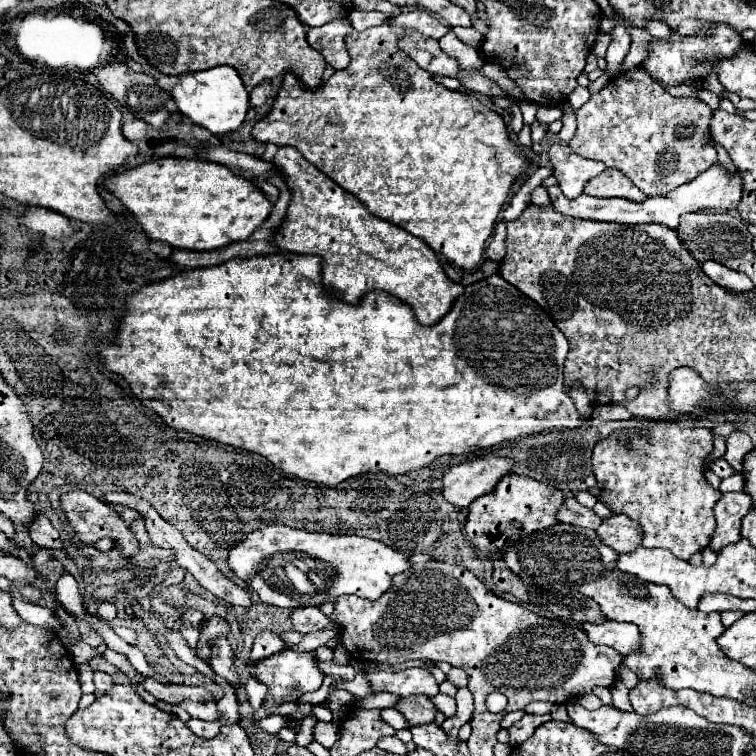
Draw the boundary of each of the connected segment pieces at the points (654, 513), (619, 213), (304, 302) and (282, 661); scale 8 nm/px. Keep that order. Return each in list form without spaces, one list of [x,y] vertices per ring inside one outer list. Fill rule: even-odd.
[[[641,419],[635,427],[617,429],[609,437],[601,439],[593,449],[593,475],[603,489],[601,501],[613,507],[613,513],[625,513],[643,527],[643,547],[669,549],[679,559],[691,559],[693,553],[703,551],[711,541],[715,529],[713,507],[721,493],[713,489],[703,475],[703,459],[713,451],[713,435],[707,427],[701,427],[697,419],[689,421],[653,421]]]
[[[715,163],[705,173],[695,177],[695,181],[689,181],[687,185],[681,185],[673,189],[667,195],[659,197],[647,197],[643,203],[633,203],[627,199],[599,199],[591,195],[581,195],[577,199],[567,199],[559,187],[549,187],[551,205],[555,211],[575,217],[575,219],[589,219],[589,221],[607,221],[607,223],[621,223],[621,225],[637,225],[637,223],[661,223],[667,227],[677,227],[679,219],[687,213],[697,213],[703,209],[737,209],[741,203],[743,193],[743,177],[739,173],[729,173],[723,165]]]
[[[275,253],[249,259],[231,259],[221,265],[191,269],[169,277],[161,283],[153,283],[135,293],[129,303],[129,313],[119,325],[117,345],[103,343],[101,359],[105,367],[119,373],[131,385],[131,391],[141,399],[145,407],[151,407],[163,421],[175,429],[185,429],[193,435],[213,439],[223,445],[247,449],[267,457],[275,467],[285,473],[335,487],[341,481],[379,469],[389,475],[403,475],[427,467],[437,457],[443,455],[463,455],[479,449],[489,449],[505,441],[515,441],[525,435],[537,435],[553,429],[573,429],[579,417],[569,413],[555,415],[547,403],[565,403],[567,395],[563,391],[563,363],[569,351],[565,335],[555,327],[553,319],[529,297],[525,297],[517,287],[507,283],[501,275],[491,275],[483,281],[465,287],[465,293],[455,299],[453,307],[445,317],[433,325],[421,325],[415,319],[411,307],[385,291],[371,291],[361,297],[361,301],[345,303],[327,293],[321,281],[321,257],[317,255],[297,255],[297,253]]]
[[[291,647],[283,649],[281,653],[277,655],[271,655],[267,659],[263,659],[261,663],[257,665],[249,665],[247,671],[259,679],[261,683],[265,683],[271,691],[269,691],[269,697],[265,701],[265,705],[273,711],[275,705],[279,703],[285,703],[285,701],[297,701],[299,695],[303,695],[305,691],[317,691],[323,683],[323,673],[319,669],[319,663],[315,659],[315,653],[313,651],[295,651]],[[293,689],[297,689],[293,693]]]

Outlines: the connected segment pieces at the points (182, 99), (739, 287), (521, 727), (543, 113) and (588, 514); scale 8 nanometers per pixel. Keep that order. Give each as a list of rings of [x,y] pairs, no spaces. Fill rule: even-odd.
[[[227,65],[179,75],[179,83],[171,89],[171,95],[183,115],[187,115],[193,123],[209,129],[215,135],[237,131],[249,111],[249,93],[237,69],[231,69]]]
[[[705,261],[701,263],[701,269],[705,271],[705,275],[709,279],[713,279],[717,285],[729,289],[729,291],[735,291],[735,293],[741,293],[741,291],[747,291],[747,289],[753,289],[755,285],[751,283],[749,277],[745,277],[743,273],[737,273],[733,269],[727,269],[723,265],[719,265],[717,261]]]
[[[525,713],[523,719],[519,719],[517,723],[513,723],[513,725],[509,727],[511,745],[527,741],[527,739],[533,735],[533,731],[535,731],[539,725],[543,725],[545,721],[549,721],[549,719],[551,719],[549,715],[529,715],[529,713]]]
[[[539,107],[539,111],[537,111],[537,119],[541,121],[541,123],[553,123],[553,121],[557,121],[557,119],[561,119],[561,111],[559,109],[555,109],[555,107]]]
[[[569,497],[565,501],[565,507],[559,511],[559,521],[561,523],[571,523],[571,525],[596,530],[603,519],[600,519],[592,509],[581,507],[575,497]]]

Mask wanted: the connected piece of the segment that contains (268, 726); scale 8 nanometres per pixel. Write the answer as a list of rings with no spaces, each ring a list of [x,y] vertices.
[[[269,715],[269,717],[261,719],[259,727],[261,727],[263,731],[277,733],[277,731],[281,731],[281,729],[285,727],[285,723],[287,723],[287,717],[283,717],[283,715]]]

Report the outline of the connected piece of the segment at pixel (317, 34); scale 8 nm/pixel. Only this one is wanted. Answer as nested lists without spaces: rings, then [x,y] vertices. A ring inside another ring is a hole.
[[[337,17],[321,27],[311,27],[307,31],[307,41],[317,49],[325,61],[335,69],[345,69],[349,65],[349,55],[345,49],[345,37],[353,31],[349,17]]]

